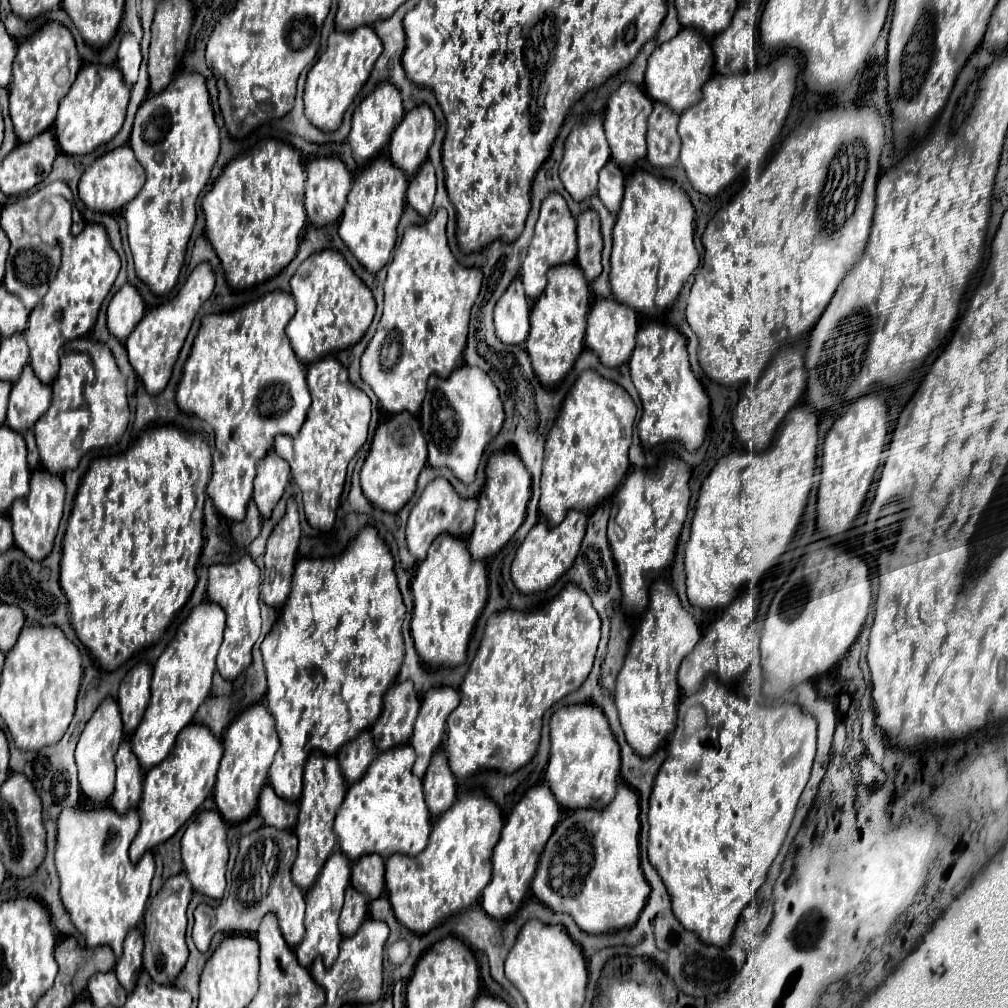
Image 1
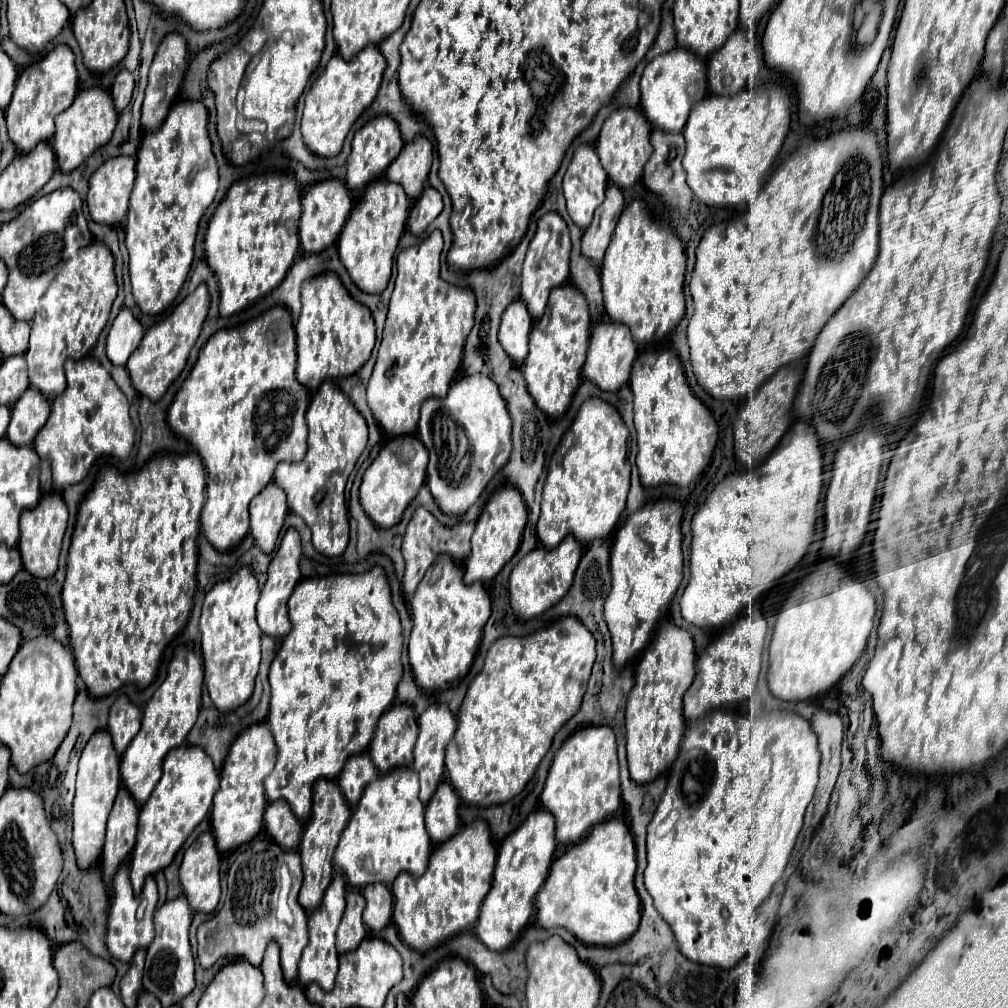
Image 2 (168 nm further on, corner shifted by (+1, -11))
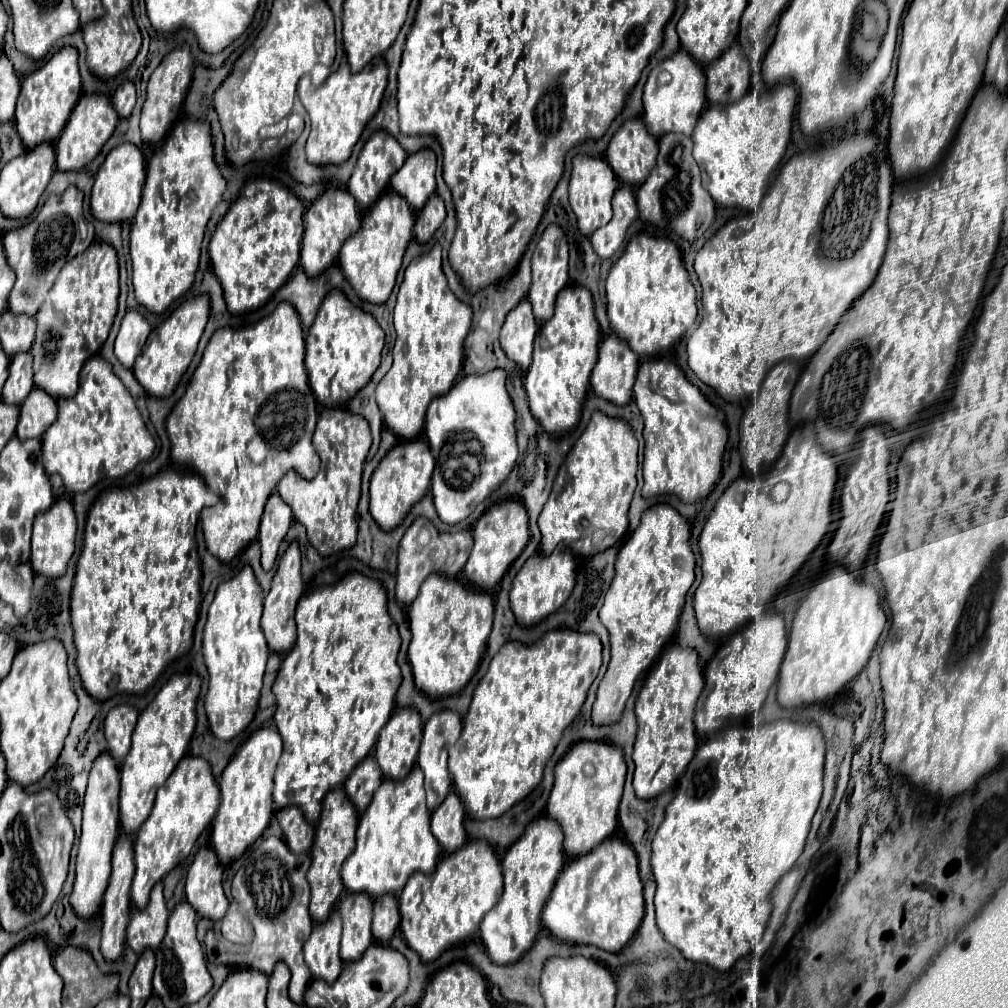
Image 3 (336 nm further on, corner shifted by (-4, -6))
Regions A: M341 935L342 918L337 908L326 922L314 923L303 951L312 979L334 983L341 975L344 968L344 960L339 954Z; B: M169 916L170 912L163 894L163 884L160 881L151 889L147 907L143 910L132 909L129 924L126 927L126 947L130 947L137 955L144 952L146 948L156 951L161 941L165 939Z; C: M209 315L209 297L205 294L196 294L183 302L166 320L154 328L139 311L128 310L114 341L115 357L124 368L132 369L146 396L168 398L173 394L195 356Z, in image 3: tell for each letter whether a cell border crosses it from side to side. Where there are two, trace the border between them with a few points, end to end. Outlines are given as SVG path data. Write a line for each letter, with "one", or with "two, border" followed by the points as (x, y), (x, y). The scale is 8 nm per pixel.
A: one
B: one
C: two, border (153, 328), (148, 333), (144, 345), (131, 366), (132, 368)

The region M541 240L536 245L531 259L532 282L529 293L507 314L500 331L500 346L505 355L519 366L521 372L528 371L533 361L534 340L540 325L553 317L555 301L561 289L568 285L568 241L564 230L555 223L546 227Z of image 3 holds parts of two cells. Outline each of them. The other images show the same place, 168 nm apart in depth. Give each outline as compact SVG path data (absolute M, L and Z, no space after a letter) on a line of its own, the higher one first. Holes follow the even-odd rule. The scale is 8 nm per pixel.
M552 223L546 228L532 255L531 268L533 278L527 295L532 305L535 320L537 320L540 325L543 325L544 322L547 322L547 320L553 317L557 295L560 293L561 289L564 289L564 286L569 283L567 237L564 234L564 230L561 229L560 226L556 226L555 223Z
M527 297L507 314L502 324L499 337L501 349L523 373L528 371L533 361L534 340L539 329L540 323L535 320Z

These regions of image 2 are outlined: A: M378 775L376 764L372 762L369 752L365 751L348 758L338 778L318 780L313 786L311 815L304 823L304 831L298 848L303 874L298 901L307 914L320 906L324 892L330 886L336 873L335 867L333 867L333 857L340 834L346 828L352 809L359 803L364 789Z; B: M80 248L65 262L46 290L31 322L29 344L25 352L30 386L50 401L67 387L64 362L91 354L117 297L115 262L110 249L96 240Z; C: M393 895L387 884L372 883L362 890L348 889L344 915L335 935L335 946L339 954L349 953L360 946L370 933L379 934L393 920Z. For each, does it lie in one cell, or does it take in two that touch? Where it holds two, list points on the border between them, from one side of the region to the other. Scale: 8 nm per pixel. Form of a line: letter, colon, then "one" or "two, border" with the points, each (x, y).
A: two, border (336, 779), (340, 792), (352, 808)
B: one
C: two, border (361, 890), (360, 892), (364, 900), (362, 920), (370, 932)

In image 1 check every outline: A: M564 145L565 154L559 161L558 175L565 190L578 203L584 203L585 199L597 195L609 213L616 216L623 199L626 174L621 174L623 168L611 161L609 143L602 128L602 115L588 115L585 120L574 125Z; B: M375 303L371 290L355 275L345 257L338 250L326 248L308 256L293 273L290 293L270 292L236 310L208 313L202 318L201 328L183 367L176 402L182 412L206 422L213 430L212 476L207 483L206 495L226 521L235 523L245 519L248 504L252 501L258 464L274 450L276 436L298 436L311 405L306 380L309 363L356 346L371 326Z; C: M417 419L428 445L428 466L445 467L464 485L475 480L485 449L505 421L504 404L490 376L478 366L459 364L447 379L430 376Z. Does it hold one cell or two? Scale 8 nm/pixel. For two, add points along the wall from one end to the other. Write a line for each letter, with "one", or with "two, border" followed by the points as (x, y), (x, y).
A: two, border (610, 161), (597, 175), (597, 194)
B: two, border (290, 292), (294, 299), (295, 310), (285, 326), (285, 333), (294, 353), (307, 365)
C: one

